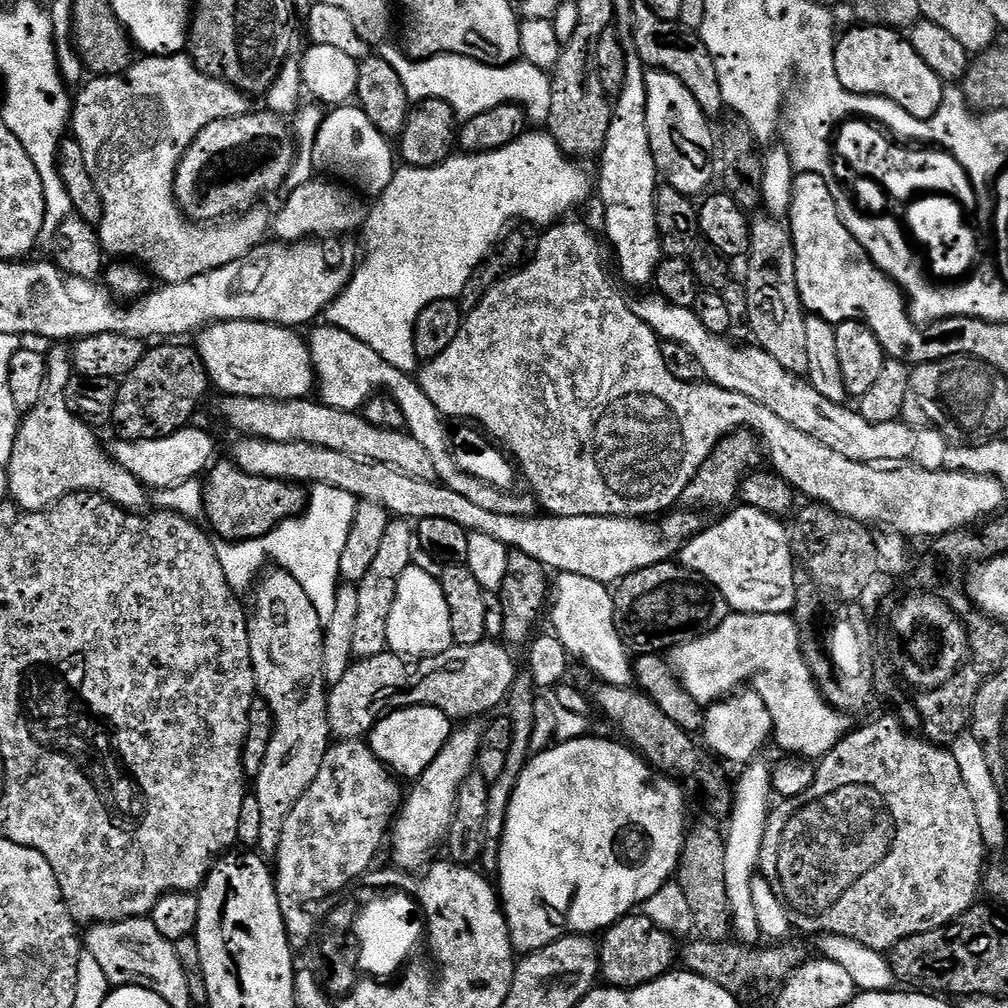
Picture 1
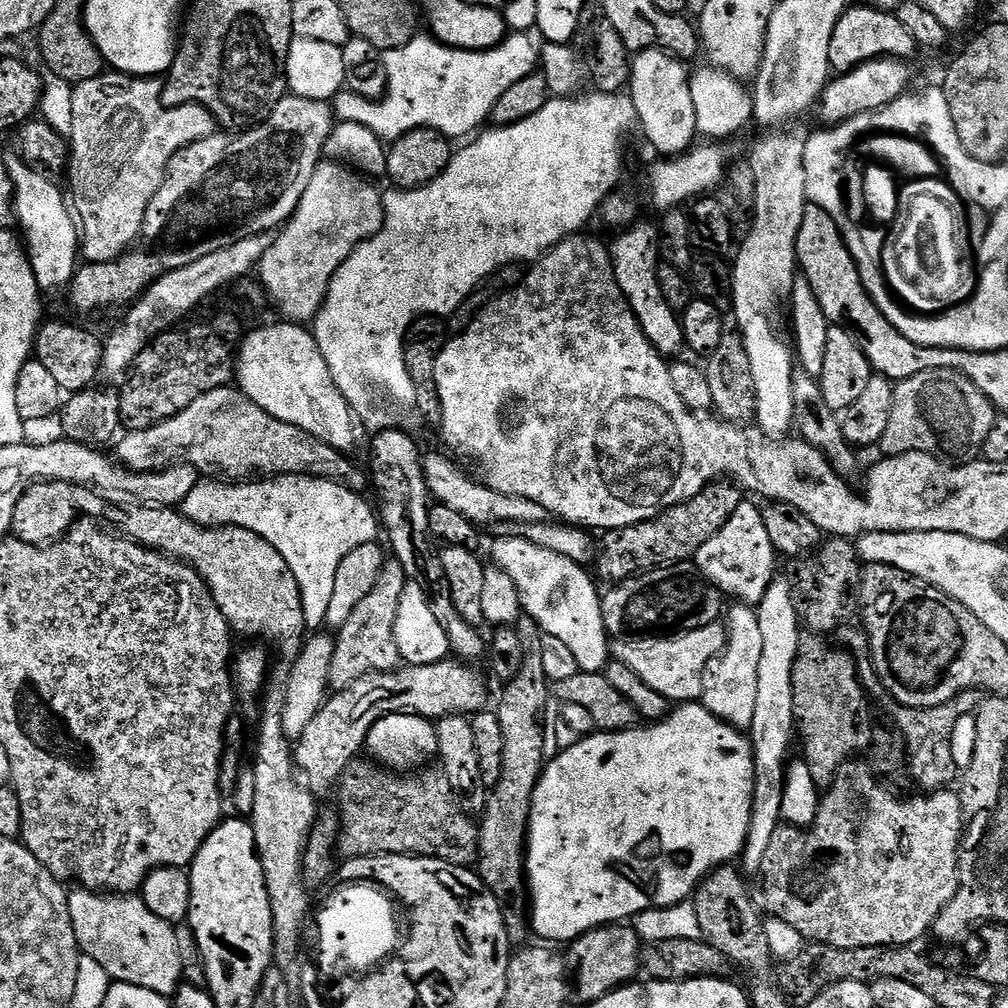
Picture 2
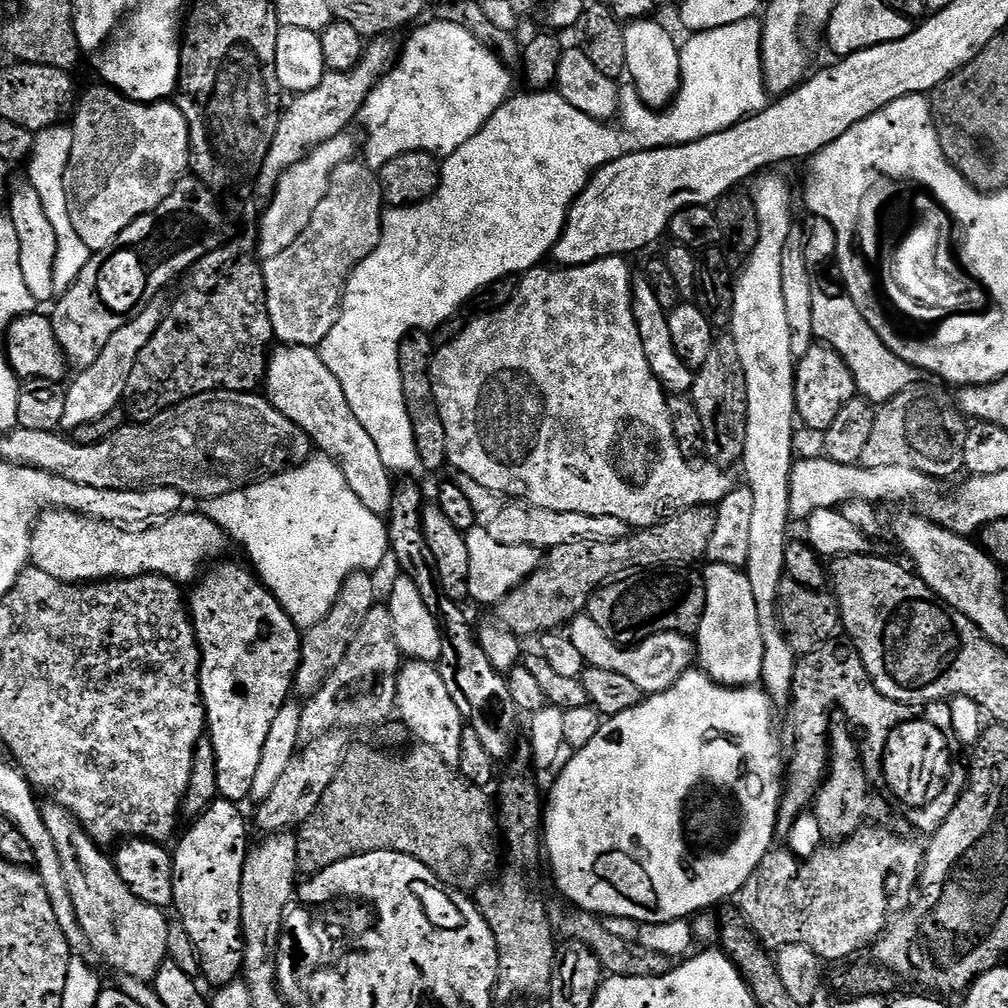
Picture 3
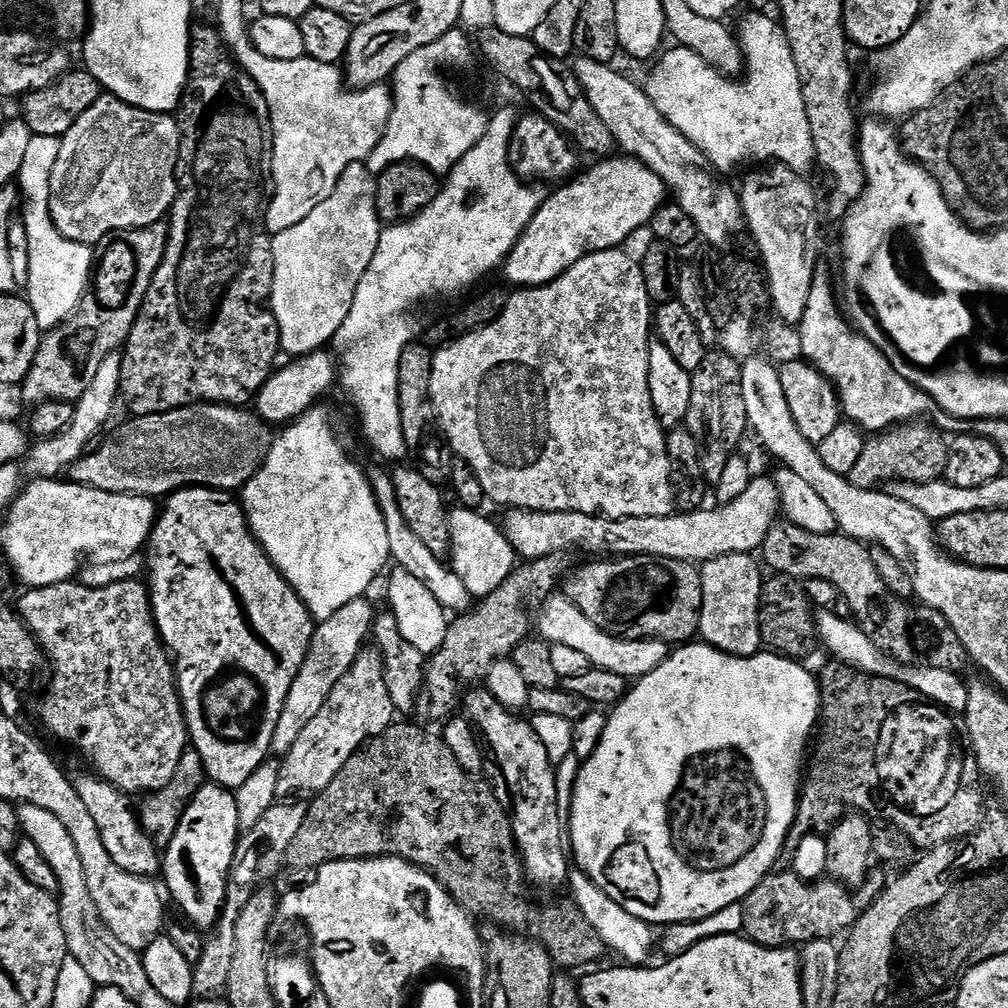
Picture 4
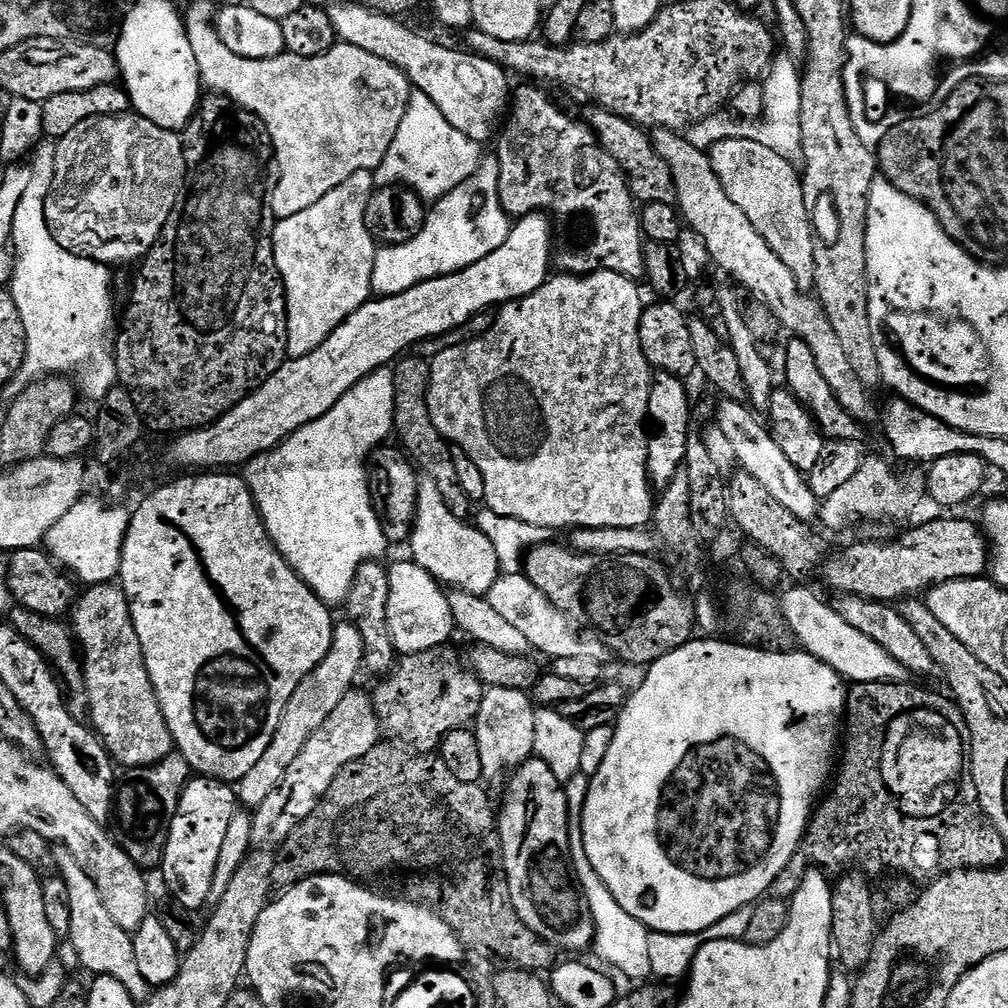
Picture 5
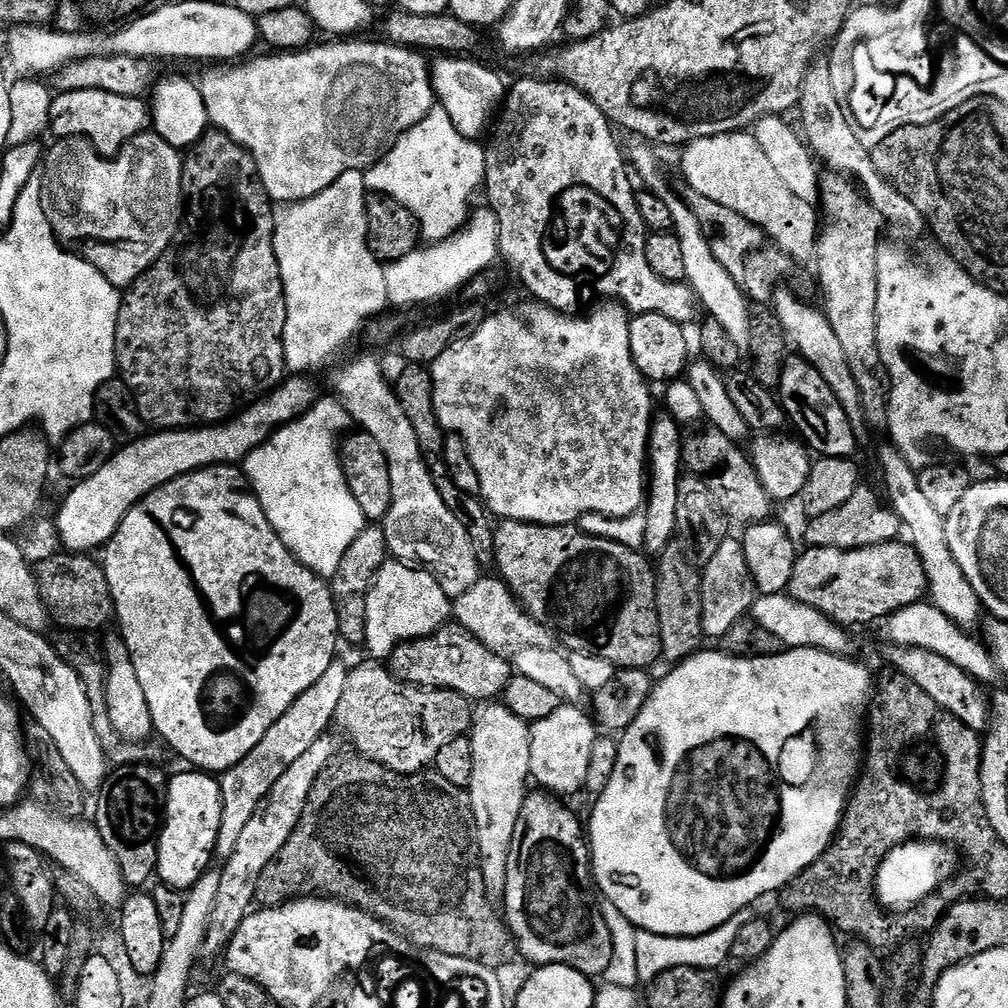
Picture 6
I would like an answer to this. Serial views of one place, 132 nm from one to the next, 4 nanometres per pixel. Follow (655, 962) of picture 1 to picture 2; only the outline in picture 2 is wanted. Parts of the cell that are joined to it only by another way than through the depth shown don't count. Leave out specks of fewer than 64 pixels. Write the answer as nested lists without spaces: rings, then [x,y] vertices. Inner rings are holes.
[[[627,923],[603,924],[600,928],[592,928],[571,941],[567,948],[566,971],[569,977],[574,978],[575,999],[577,996],[584,1006],[591,1006],[608,992],[633,983],[641,975],[642,941],[635,927]]]

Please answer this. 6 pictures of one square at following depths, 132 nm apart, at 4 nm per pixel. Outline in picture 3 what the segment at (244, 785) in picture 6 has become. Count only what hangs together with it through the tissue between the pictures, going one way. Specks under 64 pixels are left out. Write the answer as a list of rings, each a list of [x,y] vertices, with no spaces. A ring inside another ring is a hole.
[[[367,572],[350,574],[346,582],[342,582],[342,590],[338,590],[338,598],[326,614],[326,618],[322,618],[322,622],[303,633],[300,641],[300,665],[294,681],[295,691],[301,692],[301,697],[313,696],[326,682],[326,678],[330,678],[334,666],[338,666],[338,662],[346,658],[346,650],[350,642],[354,642],[354,634],[362,630],[366,614],[370,614],[370,610],[378,603],[376,584],[372,578]]]

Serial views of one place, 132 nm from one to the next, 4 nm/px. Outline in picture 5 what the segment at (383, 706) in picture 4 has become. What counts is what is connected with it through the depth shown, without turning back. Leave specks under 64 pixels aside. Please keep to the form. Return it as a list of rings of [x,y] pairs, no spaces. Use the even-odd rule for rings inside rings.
[[[353,690],[338,702],[334,710],[330,710],[330,718],[310,734],[310,742],[302,746],[302,754],[294,758],[290,770],[286,770],[286,778],[276,787],[276,792],[266,798],[251,813],[252,842],[257,849],[264,850],[273,844],[279,846],[300,823],[318,806],[318,802],[330,790],[334,778],[350,762],[362,758],[362,754],[370,754],[375,744],[381,743],[382,725],[376,715],[376,706],[371,695],[366,691]]]

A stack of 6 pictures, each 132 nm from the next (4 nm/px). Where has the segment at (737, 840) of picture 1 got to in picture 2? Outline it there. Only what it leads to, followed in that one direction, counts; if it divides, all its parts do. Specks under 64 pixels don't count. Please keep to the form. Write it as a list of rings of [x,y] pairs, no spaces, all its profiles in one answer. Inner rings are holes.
[[[773,579],[772,585],[760,599],[756,608],[758,626],[762,630],[762,662],[758,662],[758,703],[754,705],[754,722],[750,729],[752,753],[754,754],[754,794],[752,817],[749,820],[748,837],[744,842],[742,868],[745,873],[759,873],[762,858],[774,838],[774,830],[781,827],[780,811],[784,793],[784,773],[788,756],[788,743],[794,740],[794,690],[792,675],[798,654],[802,625],[796,612],[796,599],[792,597],[792,581]]]

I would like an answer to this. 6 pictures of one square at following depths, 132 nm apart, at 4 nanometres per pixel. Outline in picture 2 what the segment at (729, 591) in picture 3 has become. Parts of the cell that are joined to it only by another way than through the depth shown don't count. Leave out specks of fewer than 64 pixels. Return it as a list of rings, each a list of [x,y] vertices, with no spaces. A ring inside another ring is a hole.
[[[739,602],[733,603],[726,612],[724,649],[704,668],[704,708],[734,728],[751,729],[754,705],[758,703],[758,662],[762,662],[762,630],[758,626],[756,608]]]

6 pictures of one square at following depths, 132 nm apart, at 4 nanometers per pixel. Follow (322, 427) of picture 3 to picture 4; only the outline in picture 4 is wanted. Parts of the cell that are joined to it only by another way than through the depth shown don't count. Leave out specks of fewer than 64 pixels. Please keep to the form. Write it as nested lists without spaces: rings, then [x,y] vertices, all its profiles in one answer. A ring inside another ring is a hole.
[[[376,468],[370,472],[370,479],[372,493],[380,507],[382,518],[386,522],[386,538],[390,542],[388,555],[391,563],[397,568],[406,570],[406,574],[414,574],[414,578],[418,578],[418,582],[422,582],[422,586],[426,586],[426,590],[430,590],[430,594],[434,594],[434,598],[438,598],[438,602],[444,607],[445,612],[449,614],[471,612],[474,607],[474,598],[470,594],[470,590],[466,590],[466,586],[462,586],[462,578],[458,578],[458,574],[453,572],[441,557],[430,554],[430,550],[426,550],[426,546],[422,543],[422,538],[418,538],[406,526],[406,518],[402,518],[402,510],[398,510],[398,496],[391,475],[387,471],[383,472],[382,469]]]

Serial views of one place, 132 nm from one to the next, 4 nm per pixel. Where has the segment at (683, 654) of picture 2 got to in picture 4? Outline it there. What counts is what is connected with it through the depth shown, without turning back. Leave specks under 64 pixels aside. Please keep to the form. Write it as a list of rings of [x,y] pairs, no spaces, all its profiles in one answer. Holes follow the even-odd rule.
[[[563,594],[547,597],[542,607],[539,635],[549,645],[570,646],[571,649],[586,654],[593,668],[613,671],[614,674],[627,678],[639,678],[658,670],[658,666],[662,666],[670,654],[669,645],[660,640],[621,640],[618,636],[598,630],[598,626],[594,626],[594,622],[590,622],[590,618],[586,618],[586,614],[582,614],[582,610],[578,610],[578,606],[574,606],[574,602],[570,602]]]

